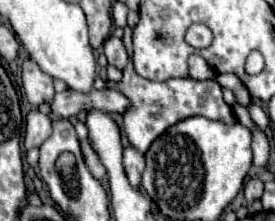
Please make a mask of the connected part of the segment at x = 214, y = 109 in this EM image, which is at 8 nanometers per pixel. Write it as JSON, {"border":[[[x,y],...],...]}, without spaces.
{"border":[[[128,62],[123,79],[119,83],[107,83],[107,87],[117,89],[125,93],[131,101],[131,109],[123,113],[123,123],[125,123],[125,133],[129,143],[145,153],[149,145],[171,125],[175,125],[181,119],[187,119],[191,115],[203,115],[207,119],[217,119],[223,123],[233,123],[235,115],[231,107],[223,101],[221,87],[213,79],[207,81],[195,81],[191,77],[187,79],[169,79],[169,81],[149,81],[145,77],[139,77],[135,73],[133,62]]]}

